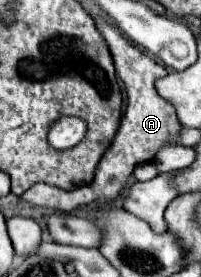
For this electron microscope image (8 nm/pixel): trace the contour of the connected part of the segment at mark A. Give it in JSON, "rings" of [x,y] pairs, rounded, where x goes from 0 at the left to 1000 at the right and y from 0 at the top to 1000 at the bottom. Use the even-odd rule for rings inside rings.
{"rings":[[[483,79],[483,101],[522,130],[522,144],[542,152],[542,181],[552,181],[562,217],[572,217],[582,274],[612,289],[622,325],[632,325],[632,390],[622,390],[622,412],[602,433],[602,462],[592,462],[562,520],[542,527],[542,542],[502,570],[502,585],[483,599],[473,650],[453,664],[423,664],[423,671],[373,679],[353,693],[323,693],[323,686],[244,671],[244,664],[174,664],[124,700],[95,708],[104,736],[184,744],[184,751],[224,751],[254,765],[303,765],[303,773],[353,773],[393,751],[463,736],[463,729],[552,736],[602,708],[672,599],[751,585],[761,556],[781,556],[781,542],[801,542],[821,527],[871,527],[891,505],[891,477],[910,455],[881,426],[881,404],[861,397],[861,375],[821,368],[771,325],[771,289],[791,289],[831,267],[821,238],[781,231],[721,188],[652,166],[582,101],[562,101],[522,79]]]}

